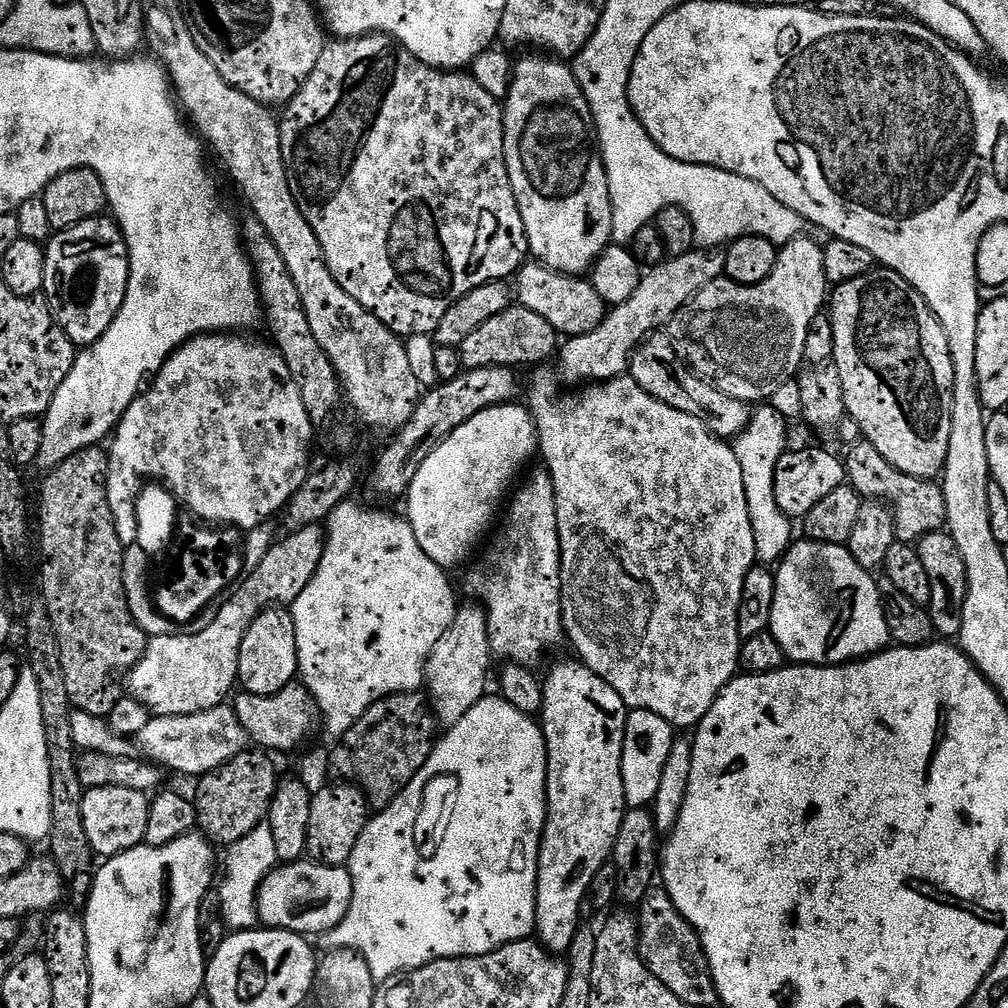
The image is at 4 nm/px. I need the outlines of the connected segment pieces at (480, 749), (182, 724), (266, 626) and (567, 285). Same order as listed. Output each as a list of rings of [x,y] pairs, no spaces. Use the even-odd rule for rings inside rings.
[[[502,698],[495,699],[480,700],[459,722],[445,731],[448,732],[445,736],[443,733],[439,737],[422,770],[414,774],[411,782],[386,807],[369,819],[347,862],[346,867],[352,874],[350,910],[337,928],[319,933],[318,940],[321,949],[359,954],[377,982],[391,981],[435,960],[485,956],[503,944],[529,939],[536,931],[536,868],[540,865],[540,840],[544,836],[544,820],[548,816],[548,747],[544,741],[543,727],[537,721],[535,724],[529,713],[510,706],[510,702]]]
[[[231,707],[211,708],[189,716],[152,716],[134,737],[134,744],[140,747],[143,759],[172,772],[199,778],[213,772],[218,766],[234,759],[239,752],[245,751],[249,743]]]
[[[280,606],[265,609],[242,638],[238,658],[239,687],[255,696],[273,696],[298,676],[298,646],[291,611]]]
[[[528,262],[516,273],[514,283],[514,296],[520,299],[517,300],[519,307],[550,322],[561,337],[590,334],[604,321],[606,305],[603,298],[592,289],[587,279],[579,275],[554,272],[539,262]]]

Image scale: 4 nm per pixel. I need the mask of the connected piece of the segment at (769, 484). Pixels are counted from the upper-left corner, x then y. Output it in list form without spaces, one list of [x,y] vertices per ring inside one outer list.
[[[760,408],[751,413],[744,431],[734,440],[734,451],[742,466],[742,482],[746,486],[746,506],[750,510],[756,559],[761,565],[776,566],[793,543],[793,521],[784,515],[774,494],[776,467],[788,448],[789,425],[772,408]]]

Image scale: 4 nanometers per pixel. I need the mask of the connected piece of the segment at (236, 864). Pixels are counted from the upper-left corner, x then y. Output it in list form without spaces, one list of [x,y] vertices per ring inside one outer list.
[[[267,822],[259,824],[246,838],[227,845],[228,857],[224,860],[224,881],[220,884],[220,912],[225,925],[232,930],[252,930],[257,927],[258,913],[256,898],[260,895],[260,885],[277,867],[274,850],[274,834],[270,834]]]

